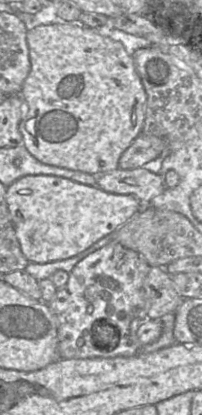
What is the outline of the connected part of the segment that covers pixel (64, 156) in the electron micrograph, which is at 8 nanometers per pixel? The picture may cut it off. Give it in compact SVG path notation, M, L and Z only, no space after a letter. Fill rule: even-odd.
M53 23L34 27L27 32L27 44L31 70L20 92L25 102L25 117L19 125L23 136L23 145L33 157L47 165L81 171L94 176L116 170L120 156L142 132L145 121L147 95L132 55L127 53L121 42L99 34L96 28L89 28L79 23Z

